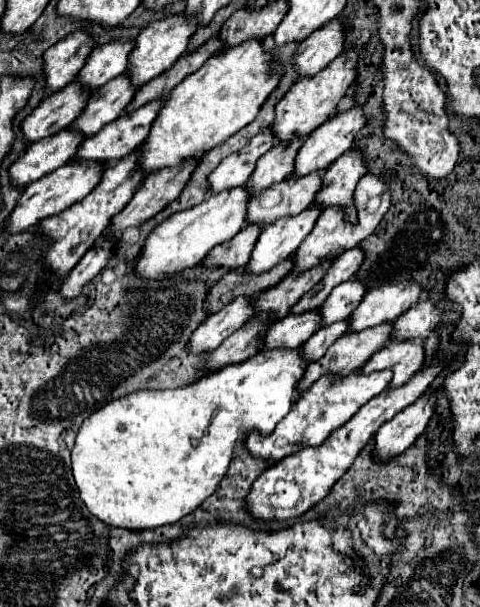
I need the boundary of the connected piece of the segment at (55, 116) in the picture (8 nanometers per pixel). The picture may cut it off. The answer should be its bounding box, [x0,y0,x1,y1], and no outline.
[21,83,89,145]

